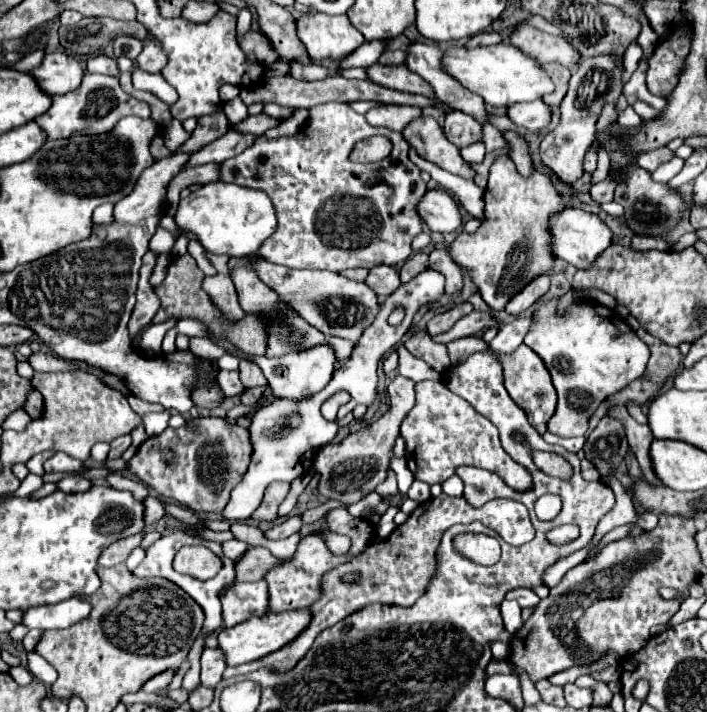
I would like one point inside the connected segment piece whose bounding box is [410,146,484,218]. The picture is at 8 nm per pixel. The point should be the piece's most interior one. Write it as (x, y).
(471, 196)

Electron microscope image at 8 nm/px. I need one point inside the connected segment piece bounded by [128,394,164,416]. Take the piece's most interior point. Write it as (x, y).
(137, 405)

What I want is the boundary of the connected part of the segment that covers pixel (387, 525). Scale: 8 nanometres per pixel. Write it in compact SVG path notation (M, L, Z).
M391 506L385 512L384 515L381 516L379 526L377 527L376 533L381 539L387 538L395 529L396 524L394 522L394 516L399 511L399 507Z

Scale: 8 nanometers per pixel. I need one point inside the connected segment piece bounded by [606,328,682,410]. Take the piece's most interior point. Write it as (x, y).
(665, 359)

